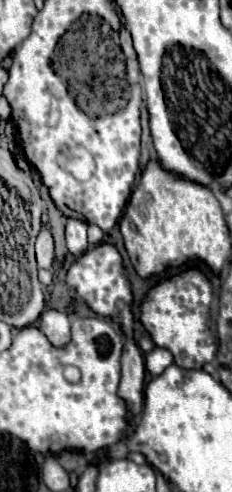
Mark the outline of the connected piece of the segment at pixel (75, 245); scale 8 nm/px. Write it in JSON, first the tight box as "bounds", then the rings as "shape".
{"bounds":[66,219,88,257],"shape":[[[68,219],[66,223],[66,247],[74,257],[80,257],[88,249],[88,239],[86,239],[86,223]]]}

